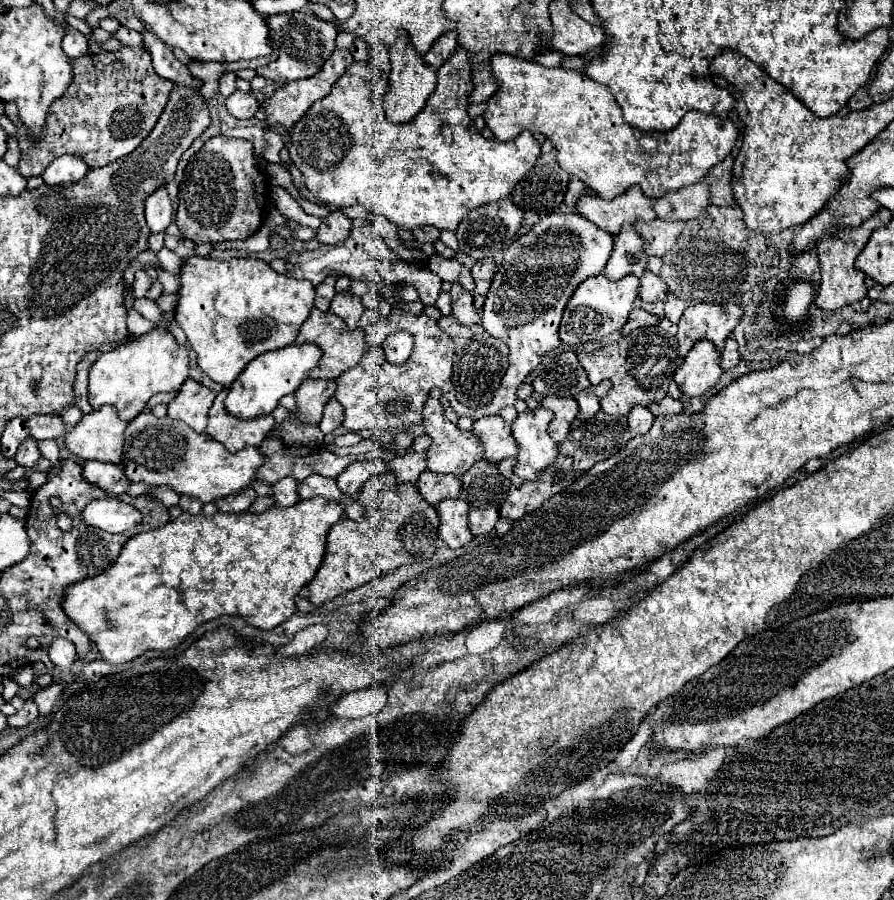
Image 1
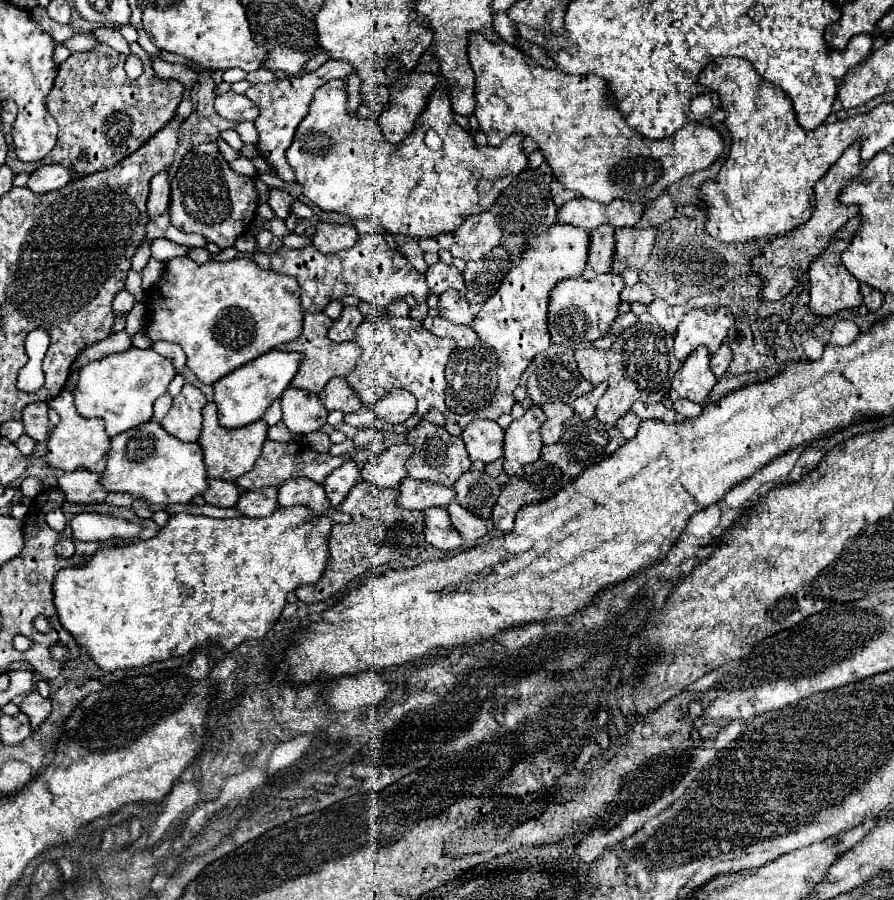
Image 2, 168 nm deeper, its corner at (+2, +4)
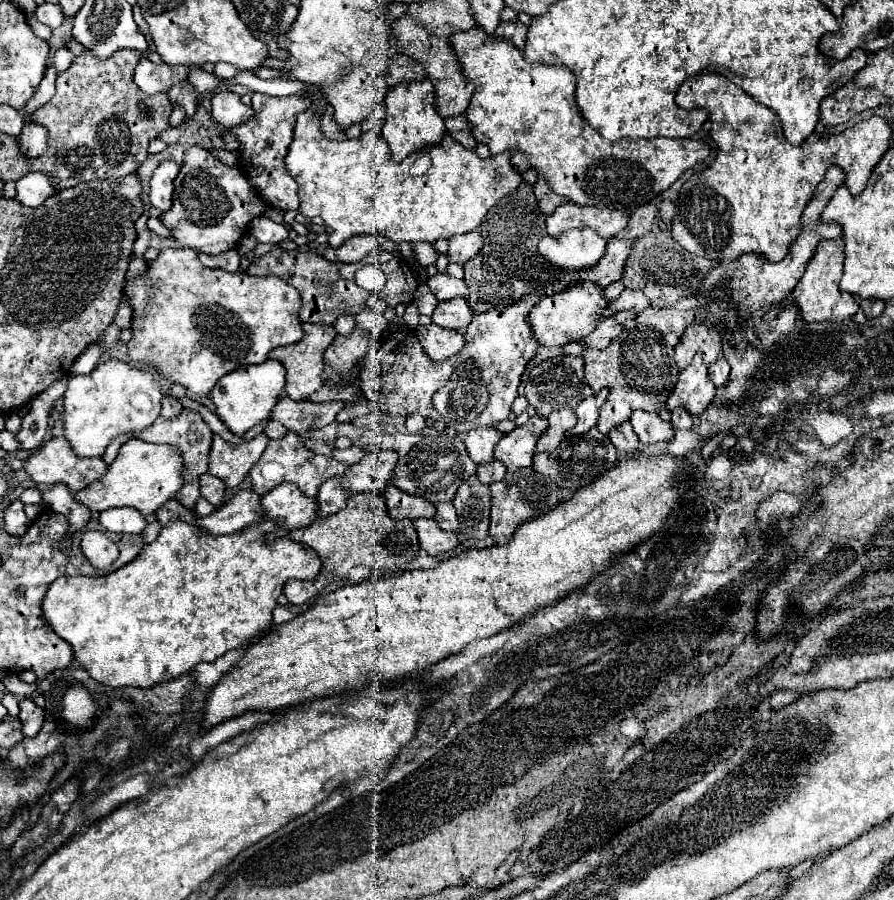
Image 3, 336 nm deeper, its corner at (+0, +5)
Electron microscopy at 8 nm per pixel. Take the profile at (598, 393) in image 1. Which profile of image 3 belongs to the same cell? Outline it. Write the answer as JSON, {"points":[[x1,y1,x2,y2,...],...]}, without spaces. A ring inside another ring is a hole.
{"points":[[595,395,587,397,585,401,581,401,579,407,575,409,575,413,577,413,577,419,579,419,579,421,577,421,575,427,568,431,567,436,569,439,571,439,571,435,585,435,591,427,597,425,597,413,599,413,599,409,597,409,597,399,595,399]]}

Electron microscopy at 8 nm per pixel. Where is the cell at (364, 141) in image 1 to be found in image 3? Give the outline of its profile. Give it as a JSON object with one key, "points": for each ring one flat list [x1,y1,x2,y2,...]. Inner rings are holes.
{"points":[[315,105,315,107,309,107,307,111,303,111,303,113,299,113,299,115,295,117,295,131,293,131,293,141,291,141,291,145,289,145,289,153,287,153,287,157,285,157,285,169,289,171,289,175,291,175,291,177,297,181,297,185,299,185,299,187,297,187,297,195,299,195,299,201,301,201,299,213,305,215,305,217,323,217,325,225,331,229,331,233,329,233,329,245,331,245,333,249,341,247,341,245,343,245,349,237,353,237,353,235,363,235,363,233,367,233,367,235,377,237,377,239,379,239,379,247,377,249,381,249,381,255,391,255,391,257,385,257,385,259,393,259,393,261,385,261,385,259,381,257,381,267,379,268,383,271,385,276,387,277,387,271,389,271,391,265,393,265,393,279,405,279,405,281,407,281,407,279,413,279,418,287,418,280,411,266,413,262,412,258,414,257,413,245,409,243,435,243,437,239,449,239,449,237,453,237,453,235,463,235,463,233,475,231,475,229,479,227,479,223,483,221,483,217,487,215,487,211,489,211,499,199,507,197,509,193,515,193,517,185,521,185,521,175,511,167,511,161,509,161,509,159,511,159,511,153,505,151,505,153,501,153,501,155,497,155,497,157,489,157,489,159,483,161,481,157,477,157,475,151,465,149,463,145,459,145,457,141,453,141,449,135,445,135,443,141,441,141,441,145,415,152,411,157,407,157,405,161,395,163,395,161,391,159,389,145,385,143,385,139,383,139,379,133,369,131,369,133,363,133,363,135,357,137,357,139,345,139,345,141,329,141,329,139,325,139,325,137,321,135,321,127,319,127,319,105]]}

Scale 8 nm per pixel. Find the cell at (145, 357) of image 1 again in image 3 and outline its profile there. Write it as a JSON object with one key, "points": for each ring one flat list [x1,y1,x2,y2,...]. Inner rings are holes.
{"points":[[105,361,93,369,89,375,71,375,69,387,65,391,65,411,63,411,63,435,69,441,77,457,103,457,107,445,119,433,129,433,153,425,161,411,161,387,153,369,135,369,129,363]]}

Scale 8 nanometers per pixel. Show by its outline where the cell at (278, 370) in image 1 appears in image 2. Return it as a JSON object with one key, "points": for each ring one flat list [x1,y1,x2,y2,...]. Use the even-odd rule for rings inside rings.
{"points":[[271,350,255,358,255,362,247,362,245,366,237,368,235,372,215,382,213,388,215,388,215,402,219,408,219,422,225,428,241,428,241,426,261,420,265,410,271,406,271,402,289,388,293,376,297,374,301,358,303,356,297,352]]}

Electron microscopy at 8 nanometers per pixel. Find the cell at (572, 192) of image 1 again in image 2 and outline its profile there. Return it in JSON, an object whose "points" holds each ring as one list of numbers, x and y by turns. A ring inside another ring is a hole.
{"points":[[557,180,551,184,551,196,553,196,553,202,561,208,569,198,575,198,577,194,575,192,571,192,571,190,567,190,563,184,559,184]]}

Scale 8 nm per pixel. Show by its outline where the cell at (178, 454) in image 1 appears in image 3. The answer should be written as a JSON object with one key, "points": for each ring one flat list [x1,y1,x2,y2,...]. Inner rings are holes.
{"points":[[131,439,121,447,117,459,107,467,107,473,101,479,75,493,75,501,99,513,111,507,133,507,147,517,177,493,183,483,181,467,183,461,175,447]]}

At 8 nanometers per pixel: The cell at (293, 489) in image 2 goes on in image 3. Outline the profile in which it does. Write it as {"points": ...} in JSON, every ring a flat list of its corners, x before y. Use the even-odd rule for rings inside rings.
{"points":[[281,483,261,497,263,519,277,521,277,529,269,533,267,543,287,535,291,529,301,529,317,519,317,501,305,497,297,485]]}

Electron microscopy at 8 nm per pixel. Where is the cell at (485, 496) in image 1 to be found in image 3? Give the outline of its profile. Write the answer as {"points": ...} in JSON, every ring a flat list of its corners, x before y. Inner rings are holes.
{"points":[[469,477,453,499,459,527,457,537,461,541,483,541,489,529,489,511,491,511,491,491,487,485,481,485,477,477]]}

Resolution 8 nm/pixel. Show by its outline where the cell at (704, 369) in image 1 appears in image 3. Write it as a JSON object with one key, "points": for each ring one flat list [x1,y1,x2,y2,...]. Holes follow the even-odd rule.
{"points":[[701,353,693,357,687,369,679,373,679,381,669,395,666,404,669,411,683,407,693,417,703,413,715,397,715,385,707,375,707,365]]}

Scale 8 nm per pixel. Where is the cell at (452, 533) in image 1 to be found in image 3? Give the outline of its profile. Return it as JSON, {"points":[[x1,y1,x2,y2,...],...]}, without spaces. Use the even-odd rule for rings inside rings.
{"points":[[417,519,413,527,419,535,419,545,427,555,443,555,451,553,457,547,457,537,451,531,439,529,433,519]]}

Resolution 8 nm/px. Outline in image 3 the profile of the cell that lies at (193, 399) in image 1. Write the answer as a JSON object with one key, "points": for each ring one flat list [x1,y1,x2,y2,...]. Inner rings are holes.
{"points":[[185,409,185,411,183,411,179,417,175,417,175,419,157,417,157,421,155,421,149,429,141,429,141,433,123,433,123,435,117,435,117,437,109,443,109,447,107,447,105,455,103,455,103,461,105,461,107,465,113,463,113,459,117,457,119,447,123,445,123,441,133,439,133,437,139,437,141,441,147,441,147,443,167,443,167,445,173,445,175,449,179,449,185,469,183,469,183,485,181,485,181,489,177,491,177,497,175,497,175,499,177,499,183,507,193,509,195,503,197,503,197,499,201,497,201,493,199,493,199,475,207,473,207,459,209,459,211,437,213,437,213,431,209,429,209,425,207,425,197,413,193,413,193,411,189,411,189,409]]}

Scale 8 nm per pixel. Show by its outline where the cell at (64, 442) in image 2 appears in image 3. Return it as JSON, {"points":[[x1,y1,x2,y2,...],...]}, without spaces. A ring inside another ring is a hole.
{"points":[[55,437,55,439,51,439,51,441,43,443,35,453,31,453,31,457,25,461,23,467,25,467,27,475,29,475,35,483,39,483,39,485,63,483,63,485,67,485,71,491,79,491,79,489,87,487,89,483,97,481,97,479,105,473,105,469,107,469,105,461,99,459,99,457,93,457,93,459,79,459,79,457,69,449,69,443,67,443,65,437]]}

